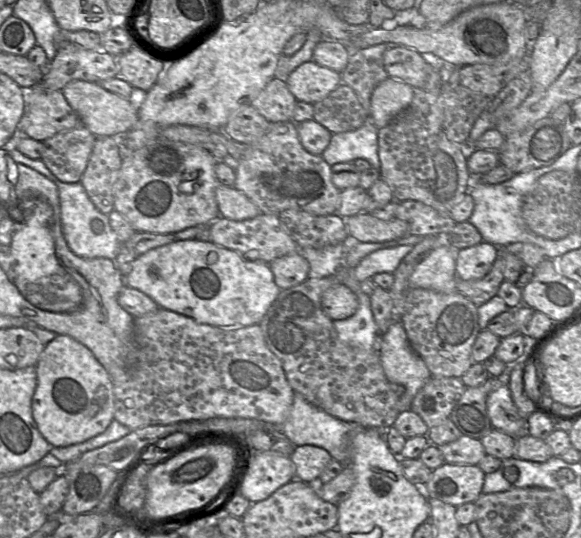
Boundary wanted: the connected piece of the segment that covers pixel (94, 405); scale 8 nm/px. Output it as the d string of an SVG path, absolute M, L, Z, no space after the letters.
M57 335L44 345L35 365L37 385L32 398L32 416L36 427L52 447L84 442L102 433L114 419L113 382L105 368L83 344L68 335Z

